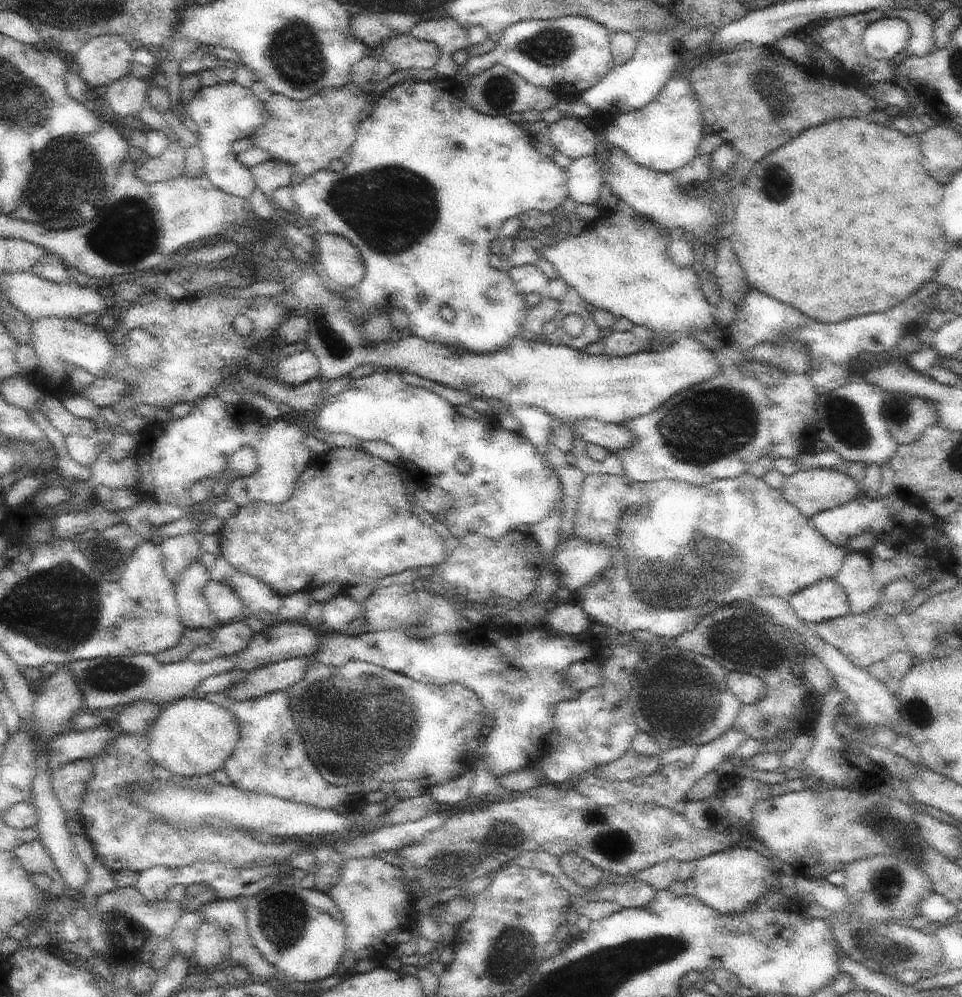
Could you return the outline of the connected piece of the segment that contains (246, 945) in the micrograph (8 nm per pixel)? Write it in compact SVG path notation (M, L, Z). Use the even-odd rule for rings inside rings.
M247 897L215 899L203 904L199 912L204 920L220 925L229 938L229 956L246 968L251 976L259 981L270 979L275 966L270 964L256 948L247 925Z

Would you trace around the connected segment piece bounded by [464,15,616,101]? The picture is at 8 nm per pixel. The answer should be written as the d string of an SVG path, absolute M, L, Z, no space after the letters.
M566 15L545 21L522 21L497 40L496 47L479 56L471 55L464 64L469 76L475 77L491 66L501 64L523 76L528 82L551 90L559 99L576 100L597 85L615 67L607 28L580 15Z

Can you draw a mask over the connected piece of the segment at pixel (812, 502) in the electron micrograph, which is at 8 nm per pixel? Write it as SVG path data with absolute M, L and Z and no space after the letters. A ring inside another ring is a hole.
M830 468L801 470L788 475L781 491L783 497L809 519L819 512L844 506L862 493L861 486L853 478Z

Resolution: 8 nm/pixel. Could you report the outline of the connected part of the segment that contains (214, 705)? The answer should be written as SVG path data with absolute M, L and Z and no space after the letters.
M181 698L164 706L158 720L148 732L149 753L155 764L168 769L174 776L201 777L214 774L234 752L239 739L239 722L226 704L220 705L216 698Z

